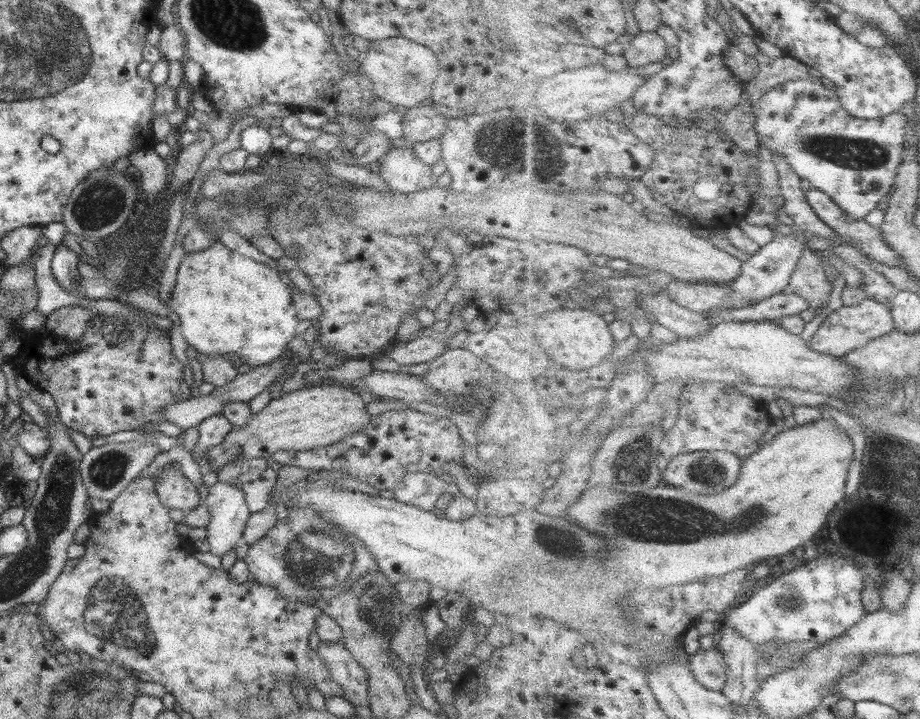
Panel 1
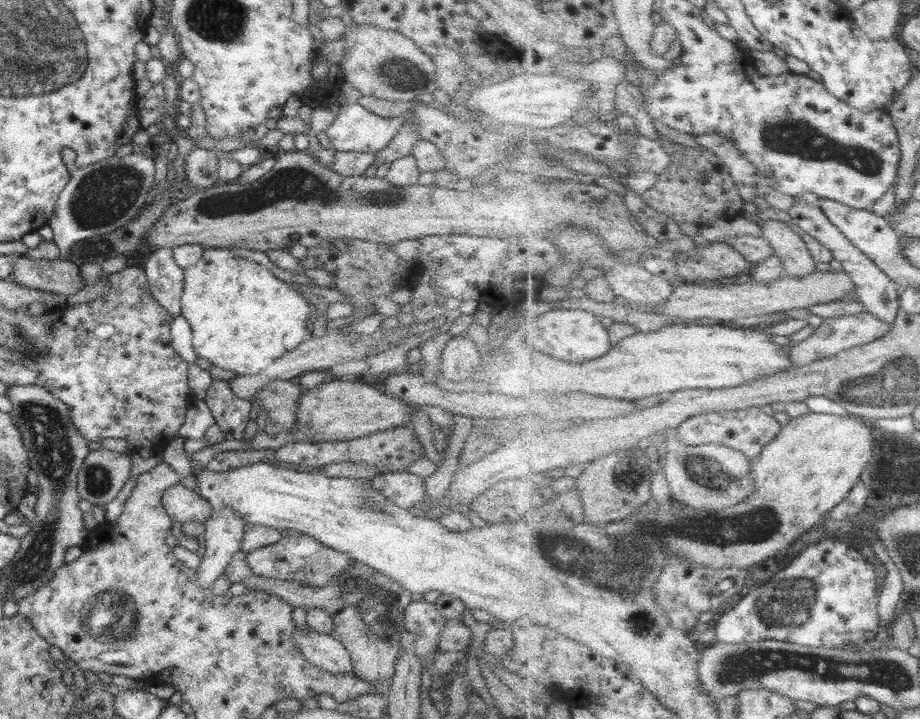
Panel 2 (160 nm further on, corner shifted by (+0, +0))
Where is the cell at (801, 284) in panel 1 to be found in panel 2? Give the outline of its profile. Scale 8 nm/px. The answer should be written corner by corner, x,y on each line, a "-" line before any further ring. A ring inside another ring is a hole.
767,219
761,227
774,253
783,261
788,276
804,277
817,271
818,262
813,260
799,232
791,230
787,223
780,220

